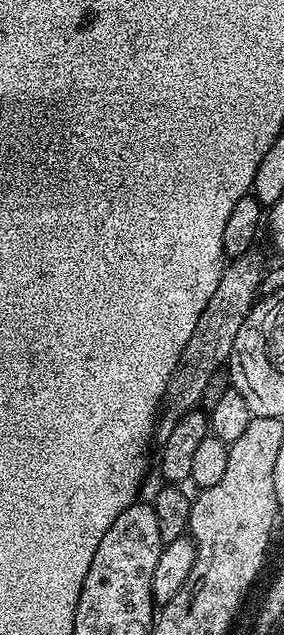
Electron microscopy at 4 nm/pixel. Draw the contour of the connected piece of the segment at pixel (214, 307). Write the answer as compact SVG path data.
M249 252L231 259L224 267L224 275L218 280L218 288L214 296L210 296L210 304L206 304L206 312L198 316L198 324L190 336L186 348L182 348L182 356L170 376L170 384L166 384L162 409L158 414L155 433L161 439L174 432L174 424L182 420L192 410L200 406L202 396L206 392L206 383L214 372L225 369L224 361L234 354L234 340L238 336L238 328L242 328L242 320L252 311L260 294L260 283L264 280L266 263L257 252Z

